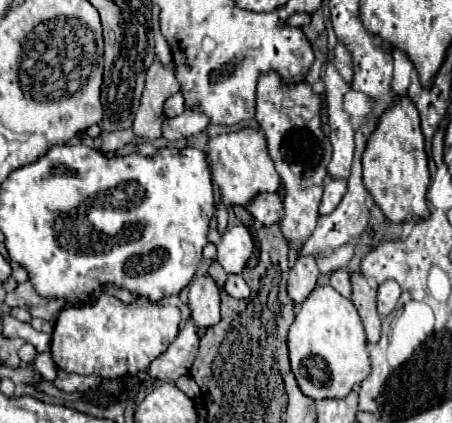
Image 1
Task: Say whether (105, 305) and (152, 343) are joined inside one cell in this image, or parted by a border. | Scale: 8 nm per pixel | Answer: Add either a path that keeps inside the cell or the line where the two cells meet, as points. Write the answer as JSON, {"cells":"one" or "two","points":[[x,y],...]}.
{"cells":"one","points":[[129,312]]}

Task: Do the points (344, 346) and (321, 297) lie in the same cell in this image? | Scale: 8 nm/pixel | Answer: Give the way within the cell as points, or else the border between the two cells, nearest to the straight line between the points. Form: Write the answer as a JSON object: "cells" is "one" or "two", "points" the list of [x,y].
{"cells":"one","points":[[343,338]]}

